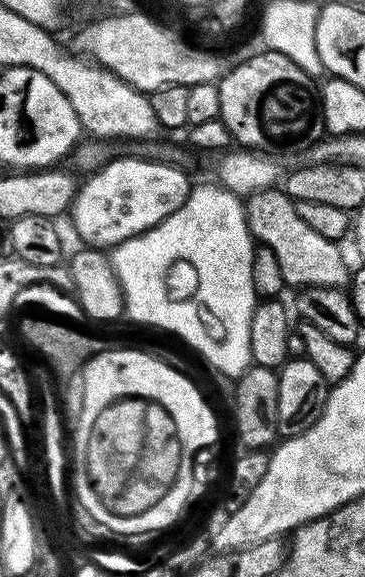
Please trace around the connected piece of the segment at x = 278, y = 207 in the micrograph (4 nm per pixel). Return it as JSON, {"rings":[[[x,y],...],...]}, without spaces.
{"rings":[[[280,188],[260,189],[257,193],[248,194],[244,202],[245,218],[249,231],[264,248],[275,251],[279,259],[279,271],[283,271],[286,286],[312,287],[328,285],[341,287],[347,281],[347,269],[341,262],[338,242],[323,239],[323,235],[311,231],[303,219],[299,219],[297,206],[293,198],[288,197]]]}

